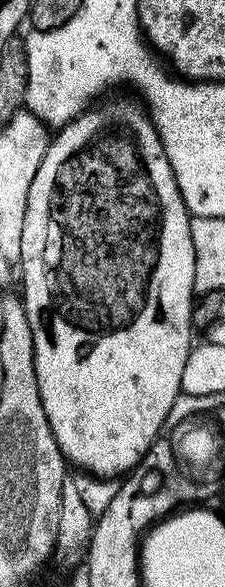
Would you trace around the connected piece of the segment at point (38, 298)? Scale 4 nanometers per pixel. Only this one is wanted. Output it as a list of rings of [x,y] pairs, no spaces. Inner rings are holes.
[[[114,96],[111,100],[105,100],[95,103],[80,113],[75,120],[57,129],[40,162],[40,170],[36,170],[36,178],[32,178],[22,239],[26,285],[23,286],[22,292],[20,291],[20,299],[28,314],[28,326],[32,326],[36,382],[40,386],[44,414],[48,414],[52,434],[63,457],[75,469],[85,470],[103,478],[118,478],[134,469],[147,450],[154,445],[155,440],[159,439],[161,432],[158,431],[166,428],[168,410],[172,410],[176,398],[182,392],[184,362],[188,362],[192,347],[190,312],[196,299],[193,288],[196,250],[193,249],[190,229],[192,217],[186,211],[186,204],[172,174],[172,166],[164,154],[158,131],[154,129],[145,107],[137,99],[129,100],[126,96]]]

